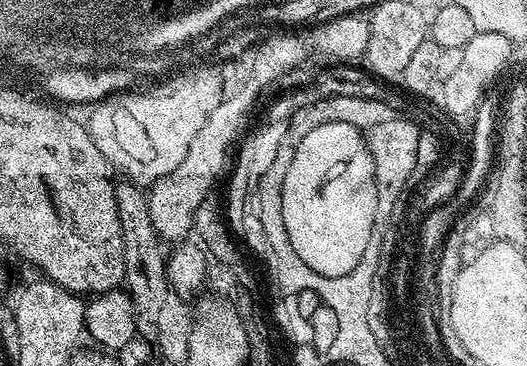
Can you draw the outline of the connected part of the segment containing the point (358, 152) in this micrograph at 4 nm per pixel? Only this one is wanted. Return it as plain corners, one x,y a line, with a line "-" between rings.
324,119
321,127
309,131
309,135
305,135
305,139
297,143
293,163
289,163
289,171
285,171
283,192
278,196
278,201
289,241
302,262
321,275
349,275
349,271
353,271
365,252
365,245
373,230
374,215
377,213
373,155
367,146
364,130
349,123

